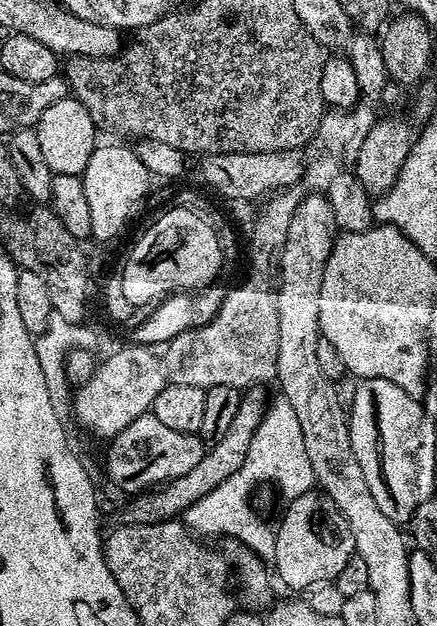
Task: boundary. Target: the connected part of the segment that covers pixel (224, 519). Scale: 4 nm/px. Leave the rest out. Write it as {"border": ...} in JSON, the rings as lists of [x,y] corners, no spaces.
{"border":[[[284,398],[270,403],[265,410],[265,416],[259,422],[255,430],[255,438],[251,438],[251,446],[247,446],[247,458],[227,482],[219,482],[211,494],[199,498],[183,514],[183,523],[190,532],[202,534],[201,532],[214,532],[220,538],[236,540],[249,548],[262,560],[272,561],[275,554],[275,532],[272,527],[268,528],[263,521],[257,517],[253,504],[249,499],[253,496],[253,487],[257,480],[266,480],[274,484],[279,491],[285,495],[286,501],[294,500],[314,491],[315,481],[311,462],[307,458],[307,450],[303,447],[303,429],[299,426],[299,417],[295,410],[291,410],[291,402]]]}

